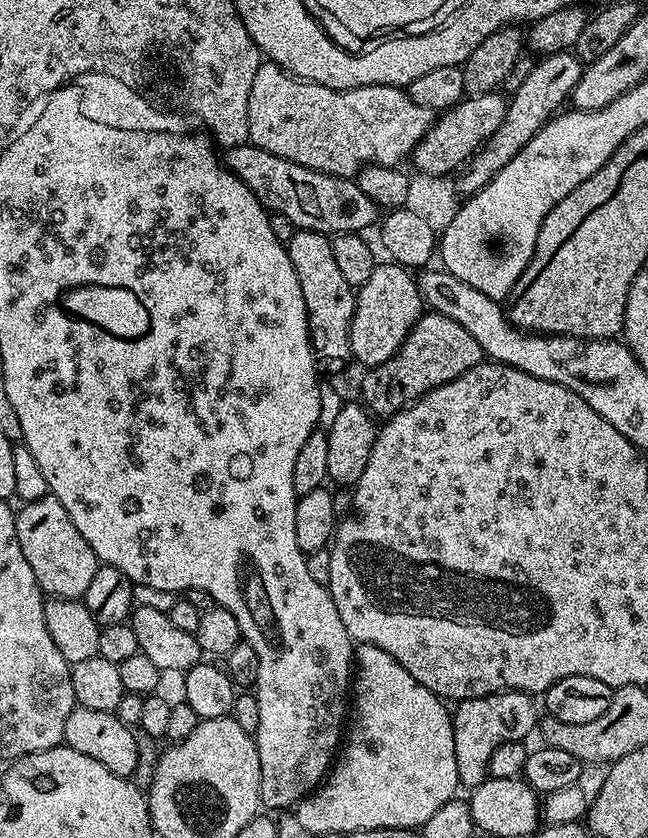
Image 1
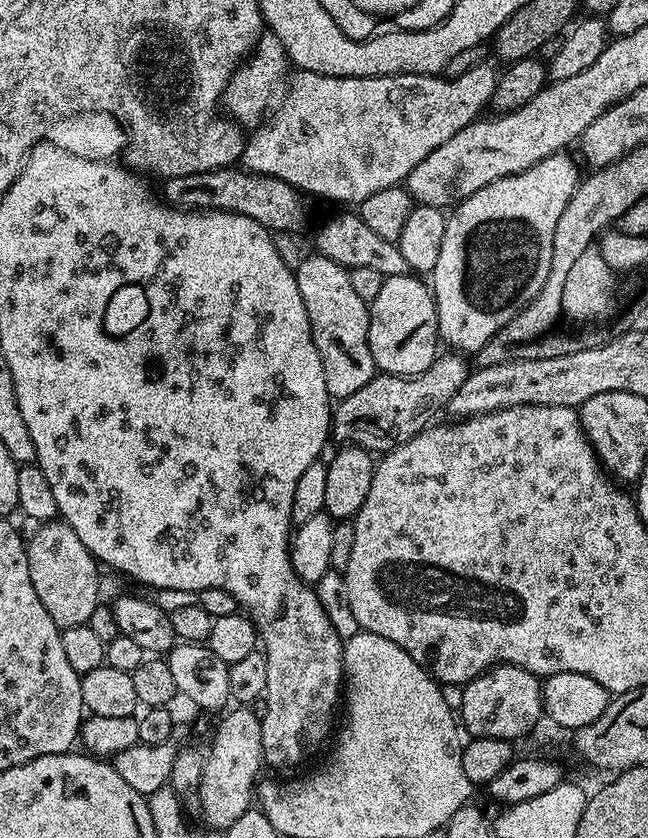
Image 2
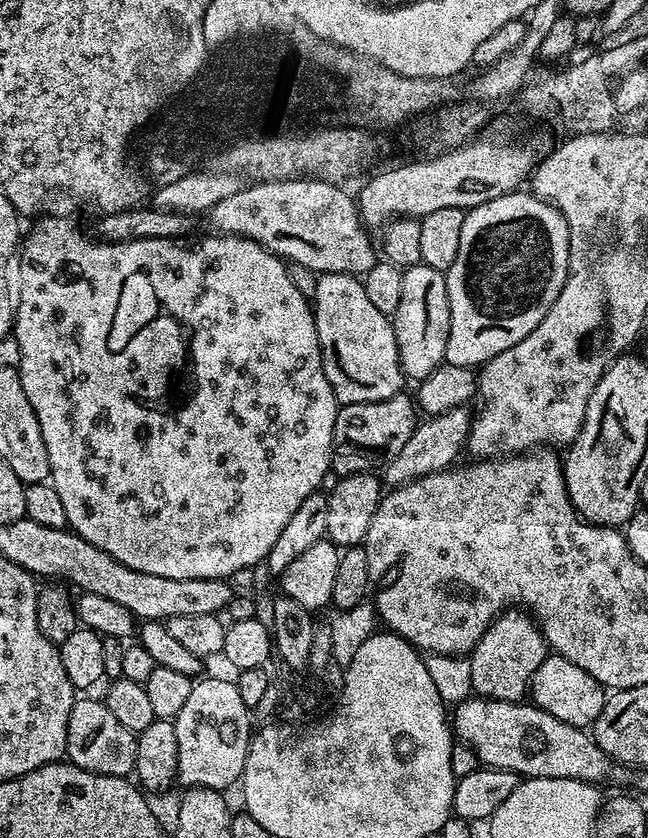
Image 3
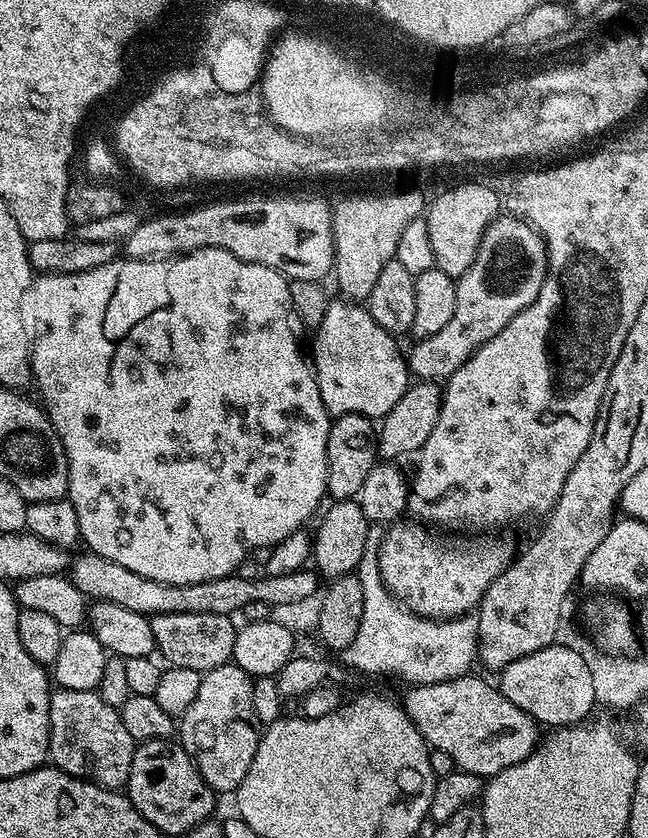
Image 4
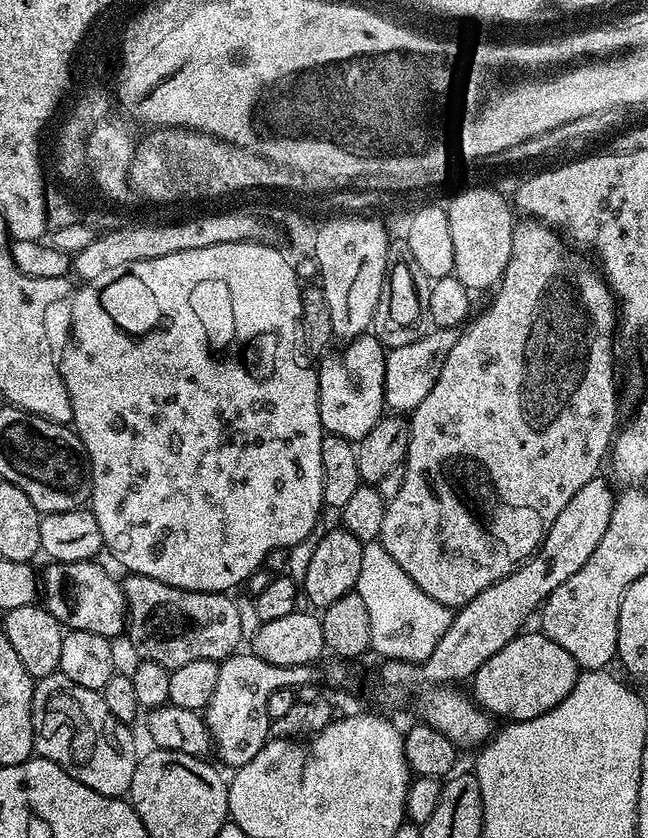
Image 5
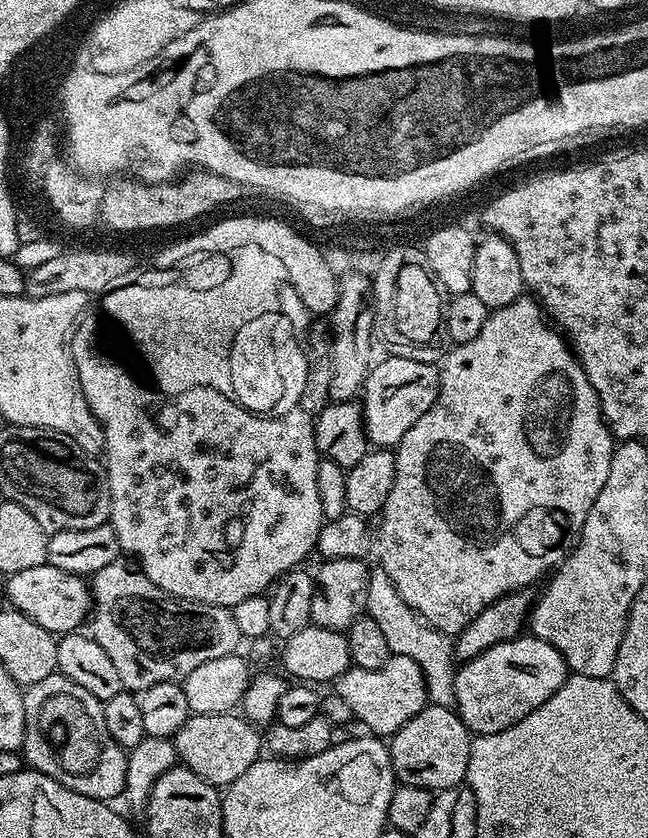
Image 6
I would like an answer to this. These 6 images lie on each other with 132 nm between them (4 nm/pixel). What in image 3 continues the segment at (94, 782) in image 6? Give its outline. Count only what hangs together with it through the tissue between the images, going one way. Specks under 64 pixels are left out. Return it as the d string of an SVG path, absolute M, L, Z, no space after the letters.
M77 699L70 710L68 729L66 730L67 759L82 770L102 774L103 776L127 777L136 766L137 733L126 730L114 714L110 714L103 699Z

